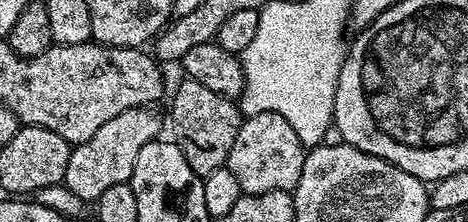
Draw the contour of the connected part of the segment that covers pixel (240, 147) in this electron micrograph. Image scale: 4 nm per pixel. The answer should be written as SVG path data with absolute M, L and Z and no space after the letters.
M261 113L243 120L236 131L232 151L228 151L225 168L236 175L243 194L260 195L268 191L290 193L300 183L300 171L307 152L307 146L296 139L296 131L292 131L288 119L275 113Z

